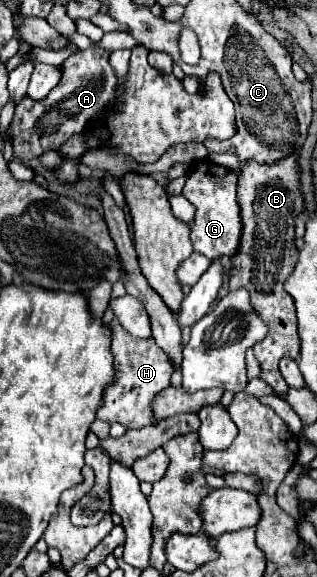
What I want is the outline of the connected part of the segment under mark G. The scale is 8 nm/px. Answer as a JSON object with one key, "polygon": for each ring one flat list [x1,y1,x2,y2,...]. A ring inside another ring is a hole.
{"polygon":[[210,160,194,162,188,170,188,200,196,206,192,244,196,252,210,260,218,256,232,256,240,242,240,208,236,202,236,182,236,172]]}

